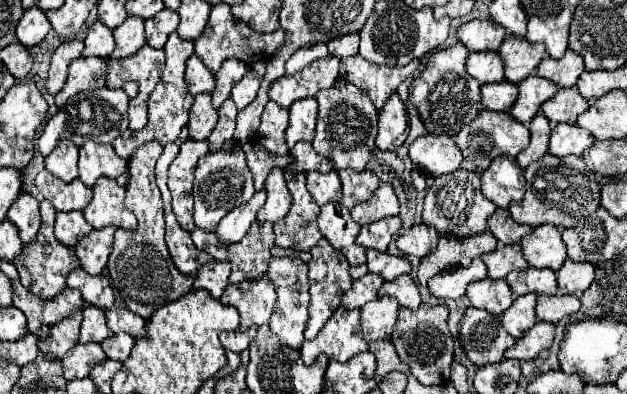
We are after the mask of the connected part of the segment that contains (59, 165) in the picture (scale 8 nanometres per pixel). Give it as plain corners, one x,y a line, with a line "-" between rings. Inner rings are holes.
64,140
52,150
44,164
62,182
72,182
78,178
78,148
70,140

